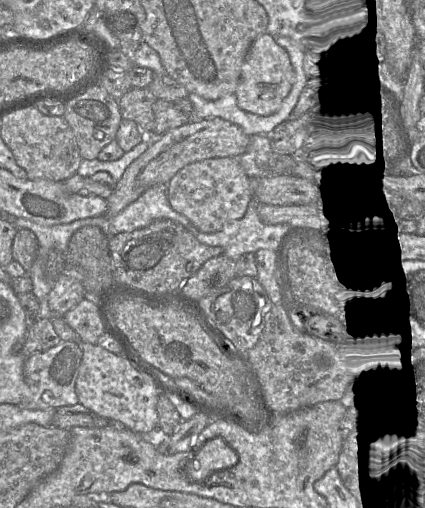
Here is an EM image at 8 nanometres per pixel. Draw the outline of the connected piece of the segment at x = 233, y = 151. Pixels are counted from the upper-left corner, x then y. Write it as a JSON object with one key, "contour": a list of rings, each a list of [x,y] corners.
{"contour":[[[222,118],[189,122],[154,138],[149,148],[128,166],[116,183],[112,194],[106,200],[105,215],[118,215],[154,185],[166,186],[182,168],[191,163],[211,158],[239,157],[247,150],[250,138],[240,127]]]}

